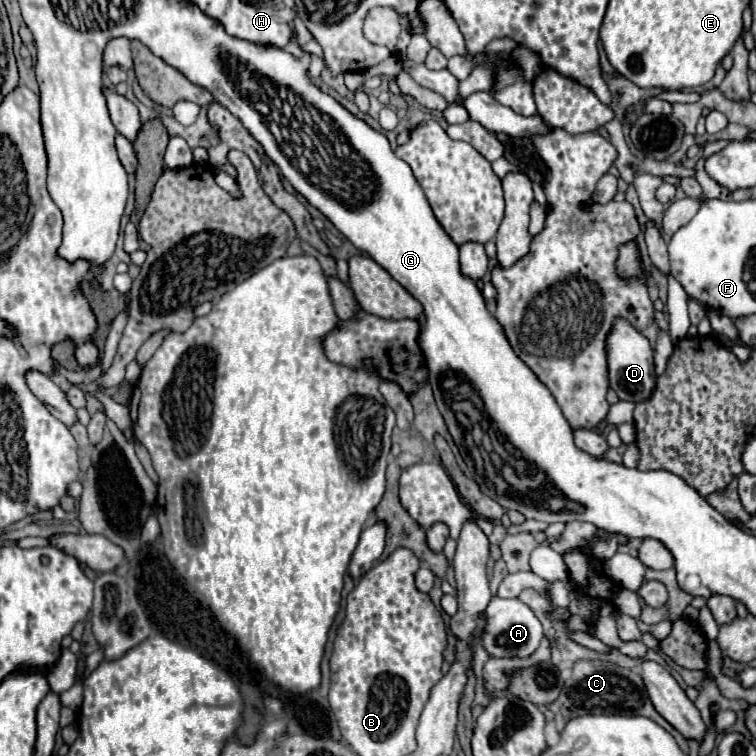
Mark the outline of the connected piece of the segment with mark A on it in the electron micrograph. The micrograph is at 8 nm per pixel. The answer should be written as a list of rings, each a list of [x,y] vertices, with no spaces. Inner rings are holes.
[[[495,596],[489,606],[483,610],[485,618],[485,632],[481,636],[481,646],[487,650],[489,658],[513,658],[513,656],[531,656],[541,640],[543,640],[543,628],[535,614],[519,600],[503,600]]]

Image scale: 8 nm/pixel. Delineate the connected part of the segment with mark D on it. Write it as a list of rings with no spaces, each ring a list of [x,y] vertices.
[[[623,318],[615,320],[611,332],[607,334],[607,368],[609,368],[609,388],[617,392],[619,400],[643,402],[657,382],[653,348],[649,340],[631,324],[627,324],[627,320]]]

